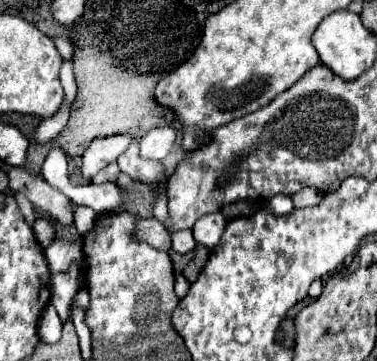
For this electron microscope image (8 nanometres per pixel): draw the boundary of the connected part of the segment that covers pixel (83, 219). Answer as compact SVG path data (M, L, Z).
M69 201L69 209L73 213L73 227L77 229L77 233L85 233L91 229L93 221L95 221L95 211L85 207L85 205L77 205L73 201Z

